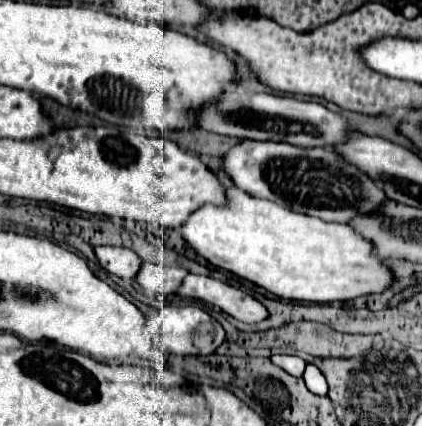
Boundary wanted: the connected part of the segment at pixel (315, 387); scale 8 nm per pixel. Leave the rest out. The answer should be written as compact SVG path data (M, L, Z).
M308 364L306 366L306 372L304 372L304 382L308 386L310 392L318 394L318 396L326 396L328 394L328 384L326 384L326 378L322 376L322 372L314 366L314 364Z

